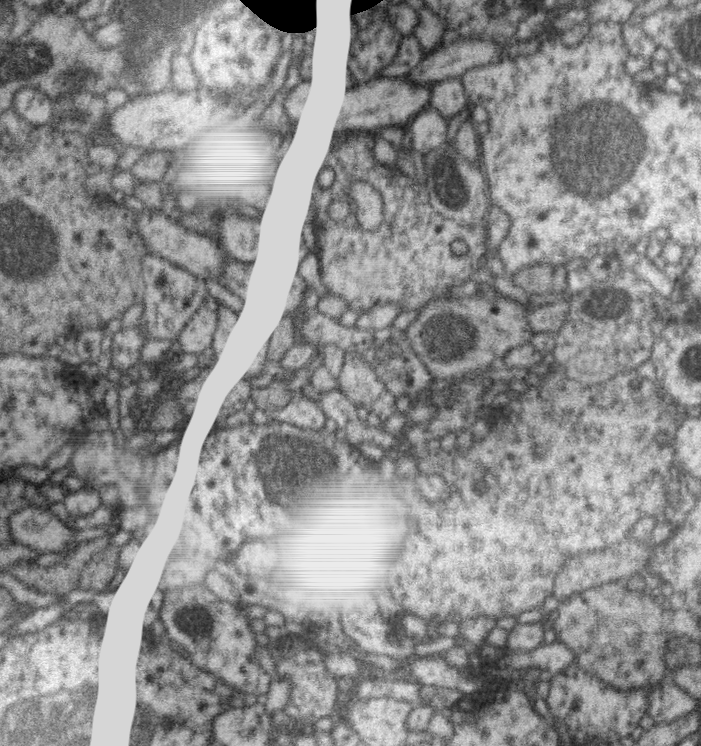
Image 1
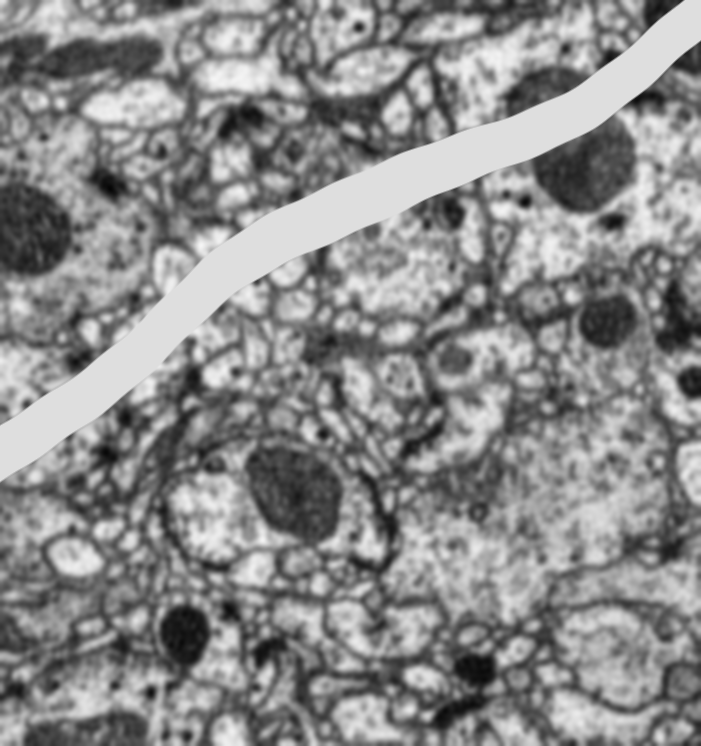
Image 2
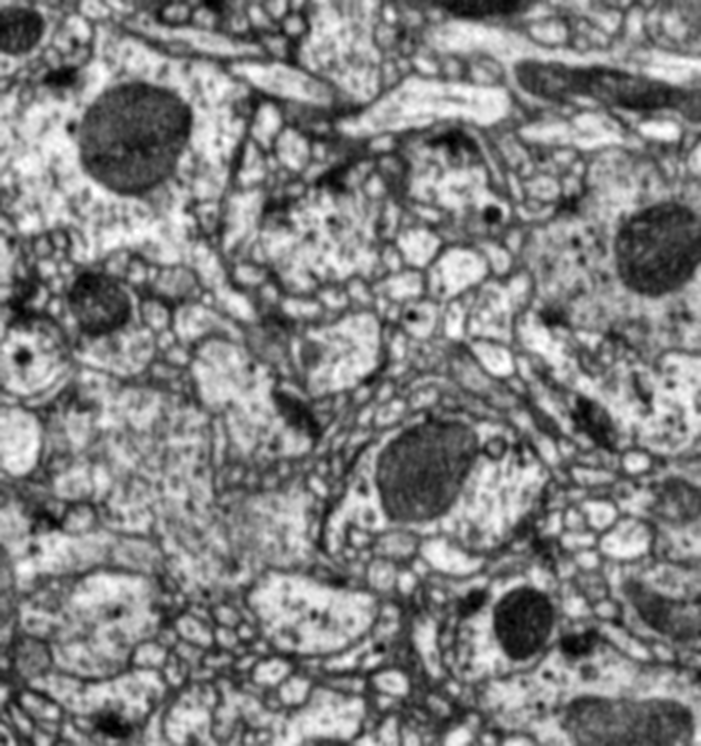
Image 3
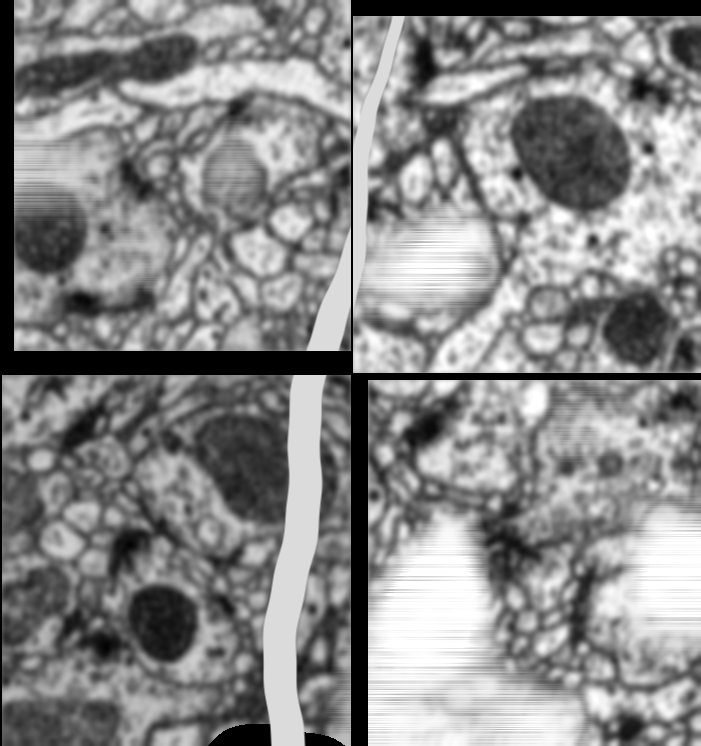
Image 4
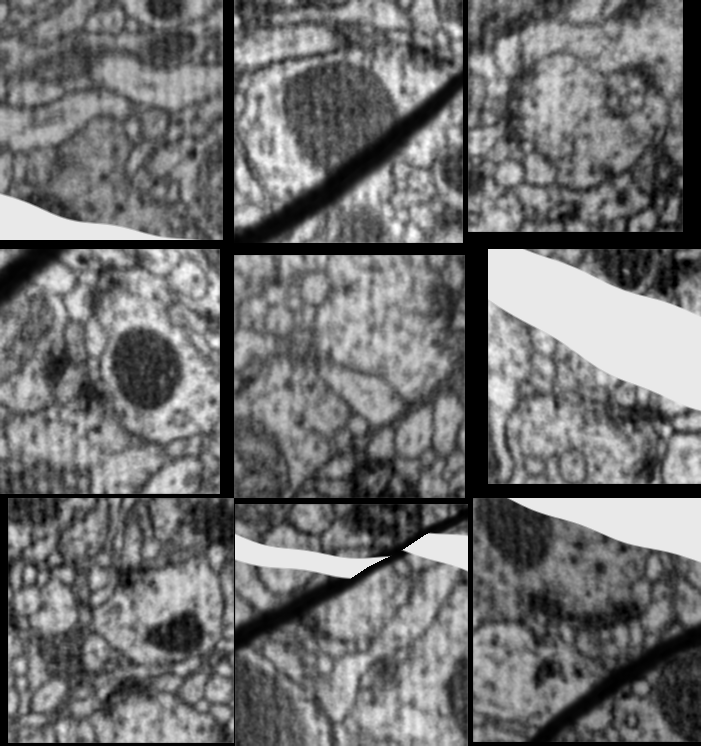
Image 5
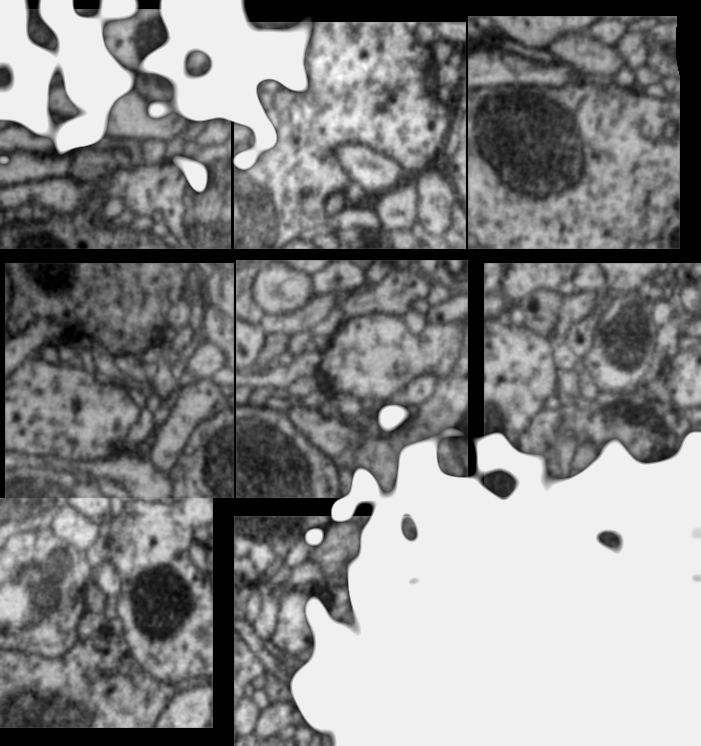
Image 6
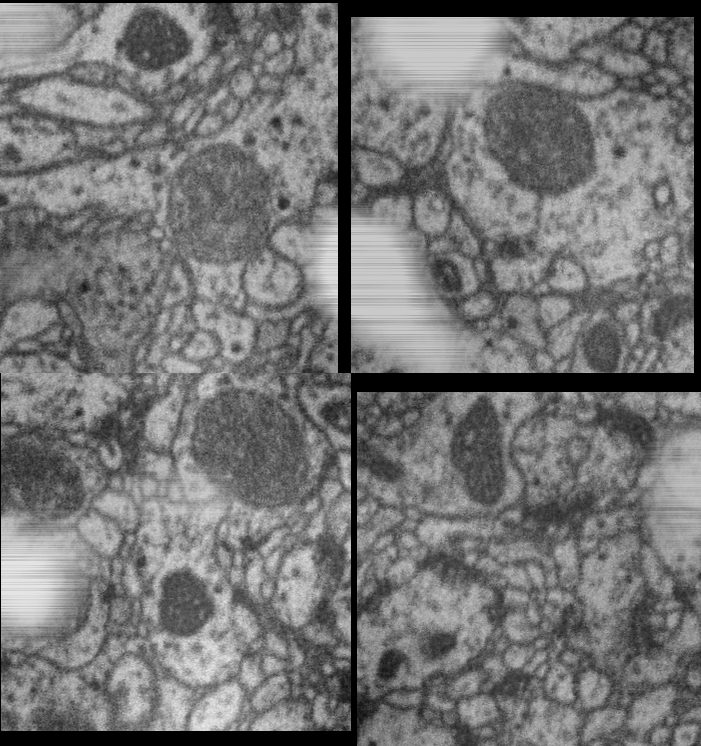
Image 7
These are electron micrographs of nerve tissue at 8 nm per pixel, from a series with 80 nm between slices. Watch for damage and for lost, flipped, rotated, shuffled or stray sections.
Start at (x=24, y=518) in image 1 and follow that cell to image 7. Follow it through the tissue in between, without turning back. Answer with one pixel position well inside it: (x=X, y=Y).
(x=105, y=536)

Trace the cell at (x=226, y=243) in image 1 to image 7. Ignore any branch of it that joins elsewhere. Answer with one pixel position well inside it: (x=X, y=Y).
(x=299, y=244)

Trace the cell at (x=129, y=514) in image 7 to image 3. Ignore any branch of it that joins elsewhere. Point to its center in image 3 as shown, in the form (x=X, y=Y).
(x=600, y=514)

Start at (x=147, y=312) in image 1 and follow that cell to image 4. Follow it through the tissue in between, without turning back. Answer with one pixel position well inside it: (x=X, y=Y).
(x=215, y=299)

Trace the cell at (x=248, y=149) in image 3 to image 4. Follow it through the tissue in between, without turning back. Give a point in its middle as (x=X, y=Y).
(x=463, y=196)

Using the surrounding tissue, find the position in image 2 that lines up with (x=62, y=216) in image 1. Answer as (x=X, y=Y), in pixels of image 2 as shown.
(x=65, y=201)

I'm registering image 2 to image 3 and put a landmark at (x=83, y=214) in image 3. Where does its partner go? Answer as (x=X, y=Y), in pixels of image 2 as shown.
(x=627, y=231)

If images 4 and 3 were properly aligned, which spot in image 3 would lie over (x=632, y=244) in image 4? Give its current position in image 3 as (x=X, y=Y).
(x=91, y=226)

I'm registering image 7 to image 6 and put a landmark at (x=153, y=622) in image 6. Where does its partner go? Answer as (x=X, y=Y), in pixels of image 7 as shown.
(x=176, y=624)

